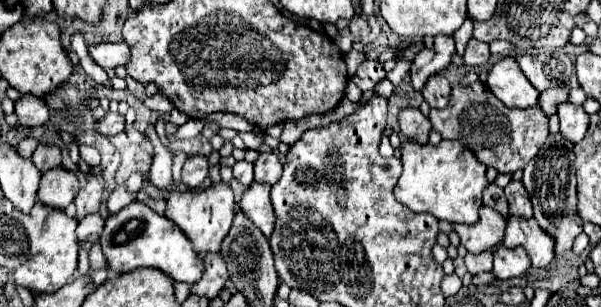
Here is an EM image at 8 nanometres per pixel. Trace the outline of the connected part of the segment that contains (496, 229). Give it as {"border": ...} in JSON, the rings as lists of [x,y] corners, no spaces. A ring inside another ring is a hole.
{"border":[[[488,206],[480,208],[480,218],[476,224],[454,224],[454,230],[460,236],[462,246],[466,246],[466,250],[472,254],[480,254],[500,244],[504,238],[504,228],[504,216]]]}

